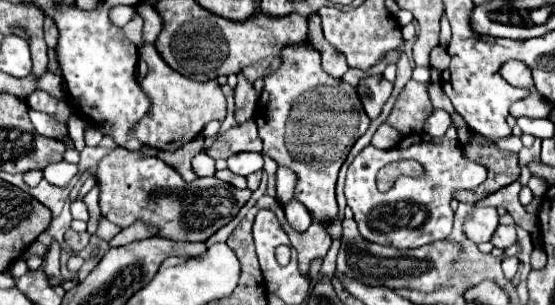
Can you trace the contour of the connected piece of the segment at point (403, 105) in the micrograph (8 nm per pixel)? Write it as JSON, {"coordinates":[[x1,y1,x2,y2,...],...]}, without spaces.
{"coordinates":[[409,81,405,85,405,89,401,91,401,95,395,103,395,109,389,115,387,123,393,125,403,135,421,133,423,123,427,119,427,109,429,109,429,113,433,109,433,105,429,101,427,85,417,83,417,81]]}

